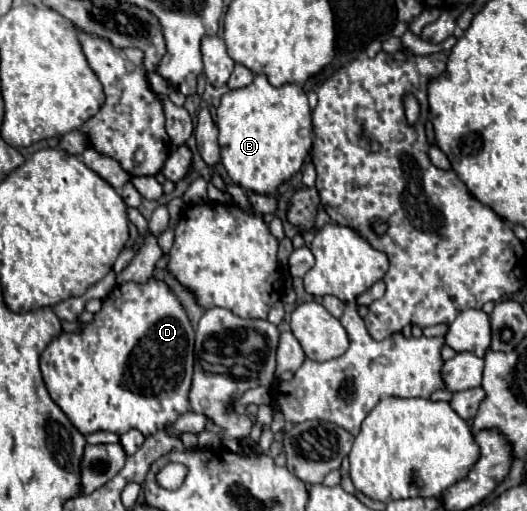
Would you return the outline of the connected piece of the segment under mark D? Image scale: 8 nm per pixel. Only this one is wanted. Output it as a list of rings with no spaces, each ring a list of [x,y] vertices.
[[[151,276],[145,284],[123,282],[115,286],[91,324],[53,338],[41,354],[41,372],[51,398],[81,434],[105,430],[121,436],[135,428],[143,436],[151,436],[189,410],[187,392],[193,376],[193,342],[195,332],[179,298],[163,280]]]

